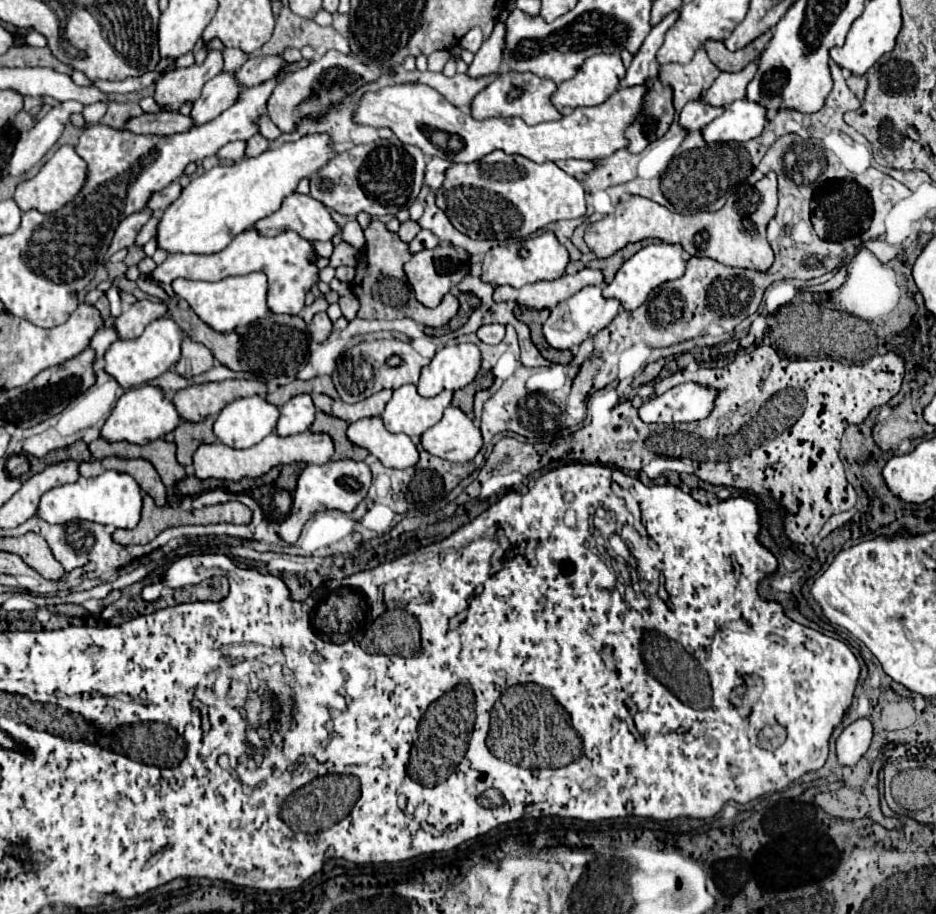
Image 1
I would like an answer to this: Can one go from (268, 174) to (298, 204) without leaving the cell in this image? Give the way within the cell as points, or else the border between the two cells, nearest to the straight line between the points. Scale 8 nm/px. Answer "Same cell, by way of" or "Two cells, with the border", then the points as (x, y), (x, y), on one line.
Two cells, with the border (253, 228), (260, 219), (264, 219), (264, 217), (268, 217), (268, 215), (278, 211), (282, 206), (282, 201), (288, 195), (296, 192)

